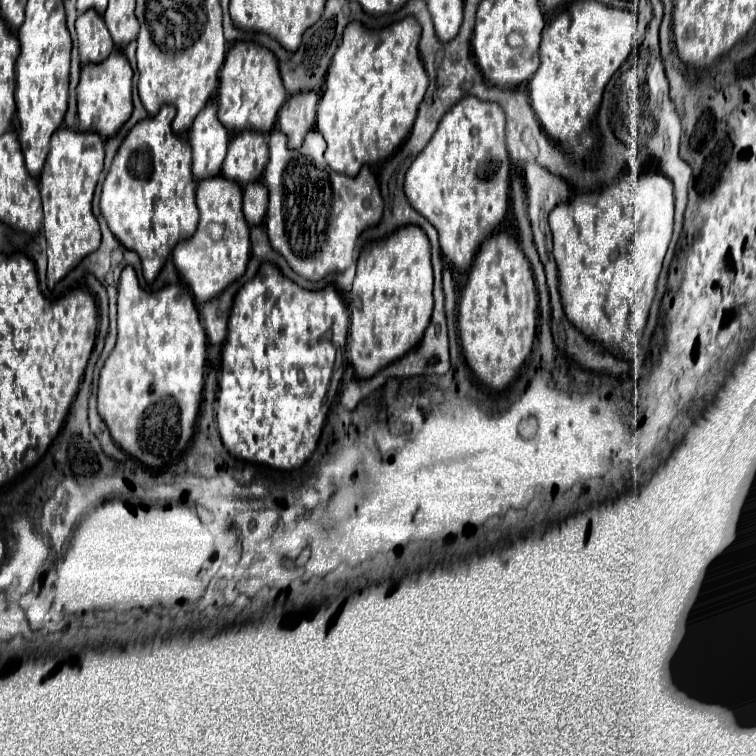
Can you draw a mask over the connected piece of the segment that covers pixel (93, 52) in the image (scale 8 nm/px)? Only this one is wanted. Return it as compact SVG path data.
M94 8L78 14L76 34L78 34L78 50L82 64L102 62L116 48L112 44L112 36L104 24L104 18L96 14Z

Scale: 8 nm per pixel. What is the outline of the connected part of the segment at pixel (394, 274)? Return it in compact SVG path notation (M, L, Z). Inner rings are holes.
M416 226L396 228L396 232L388 234L382 240L367 243L357 260L356 278L350 290L350 360L356 368L358 378L370 378L386 364L402 358L408 350L412 350L432 316L432 262L430 262L430 244L428 236L420 232Z

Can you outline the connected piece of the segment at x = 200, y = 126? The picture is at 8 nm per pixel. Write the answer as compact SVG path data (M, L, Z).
M208 102L196 116L190 128L192 146L192 174L196 180L220 174L230 132L216 120L216 104Z

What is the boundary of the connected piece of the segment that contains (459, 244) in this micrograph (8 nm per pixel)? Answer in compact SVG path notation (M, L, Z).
M460 100L444 114L432 140L408 168L404 192L408 202L438 230L442 254L460 270L468 270L482 240L496 232L504 220L508 208L508 186L510 162L504 140L504 112L498 108L498 104L482 100Z

